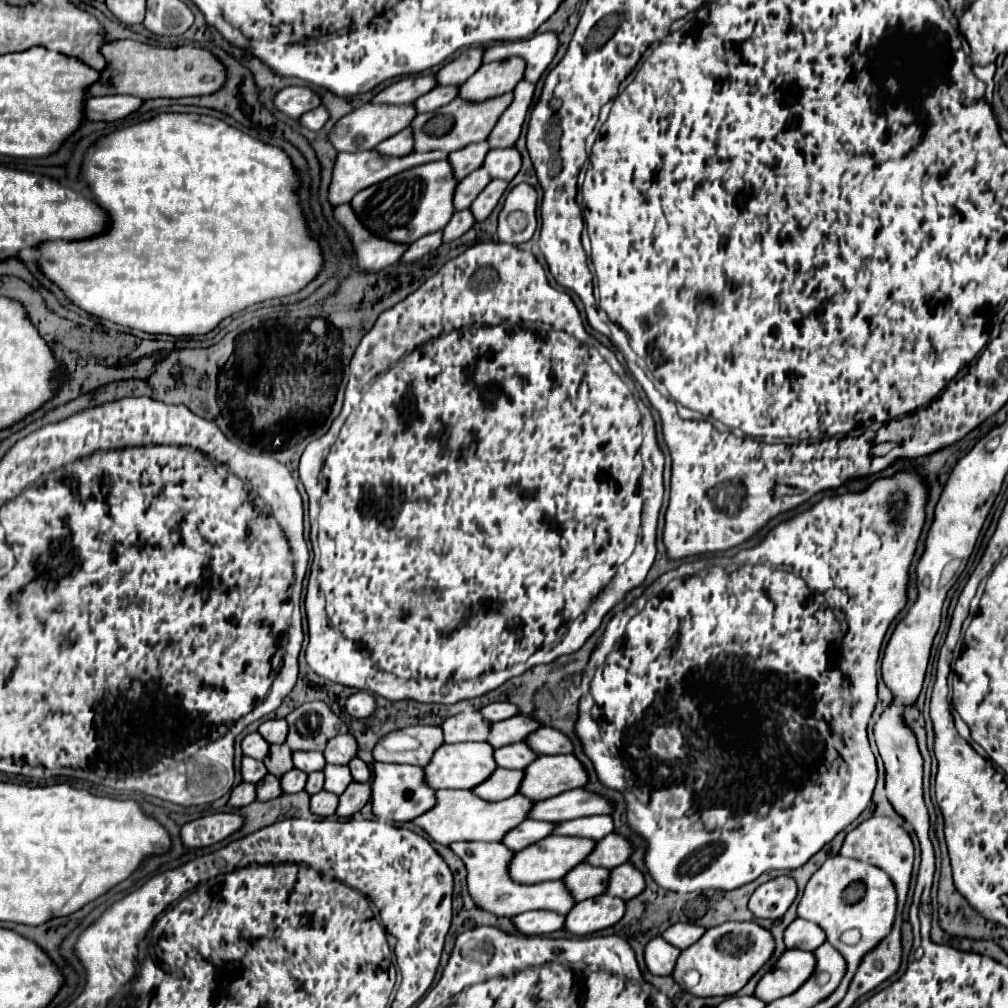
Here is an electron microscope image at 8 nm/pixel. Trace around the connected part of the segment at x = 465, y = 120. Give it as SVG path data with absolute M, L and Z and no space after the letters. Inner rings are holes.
M511 93L487 99L483 103L469 103L463 99L453 99L449 105L441 107L435 113L421 113L411 121L411 129L413 129L413 139L415 139L415 147L413 151L425 153L425 151L457 151L463 149L471 143L477 141L485 141L491 127L497 123L499 115L507 109L507 105L511 103Z

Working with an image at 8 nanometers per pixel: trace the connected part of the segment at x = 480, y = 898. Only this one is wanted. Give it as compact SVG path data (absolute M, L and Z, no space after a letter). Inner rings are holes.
M469 841L469 843L451 843L449 847L465 863L467 891L471 895L471 901L475 901L475 907L483 911L489 911L499 917L513 917L513 915L533 911L533 909L545 909L545 911L555 911L559 915L567 915L567 911L575 905L573 897L569 895L567 887L561 881L543 881L535 885L513 883L507 877L507 863L513 857L513 851L507 849L503 843Z

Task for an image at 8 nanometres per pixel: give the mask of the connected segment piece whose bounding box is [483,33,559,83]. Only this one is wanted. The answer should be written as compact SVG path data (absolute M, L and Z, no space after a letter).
M537 33L537 35L523 39L523 41L489 47L483 55L483 63L503 61L503 59L509 59L509 57L521 57L525 61L523 79L537 83L541 73L553 61L557 47L559 47L559 41L557 41L555 33Z

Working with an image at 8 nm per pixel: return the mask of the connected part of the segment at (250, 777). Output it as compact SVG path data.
M243 757L241 759L241 777L247 783L257 783L267 775L267 769L263 765L263 761L251 759L251 757Z

